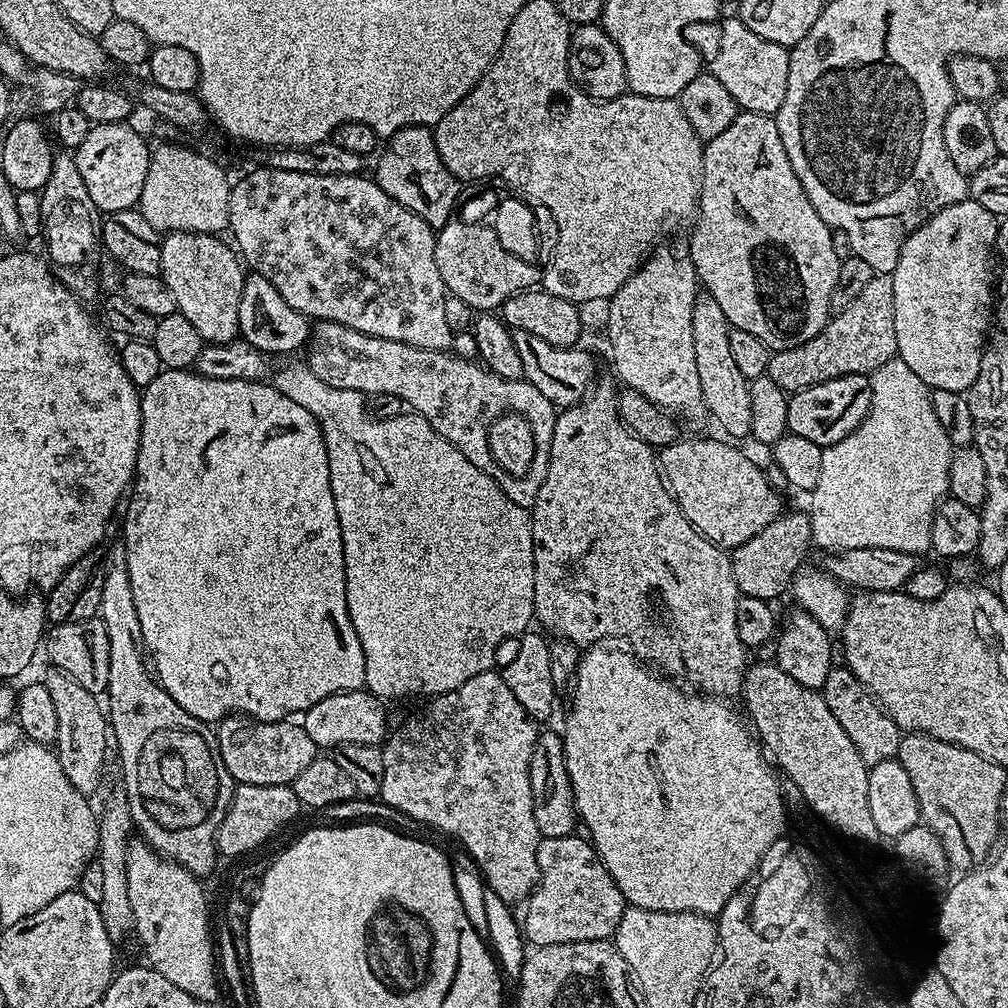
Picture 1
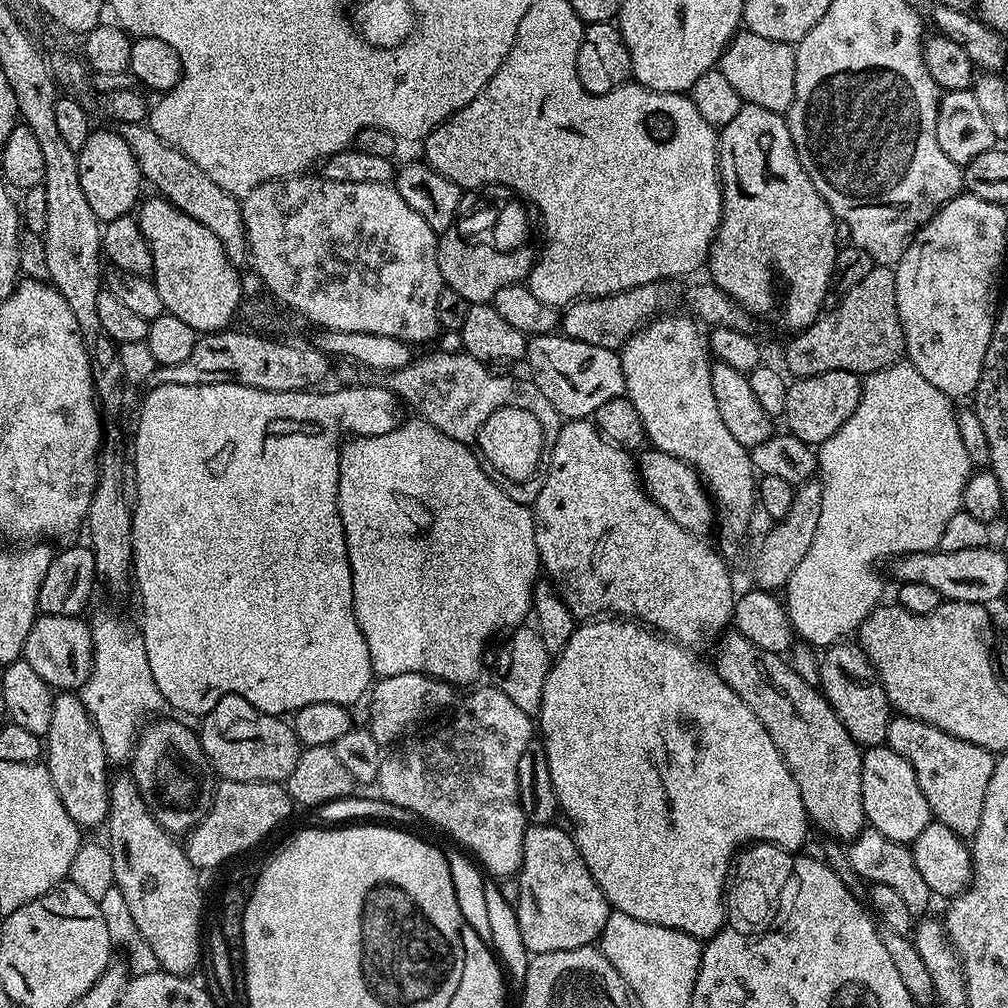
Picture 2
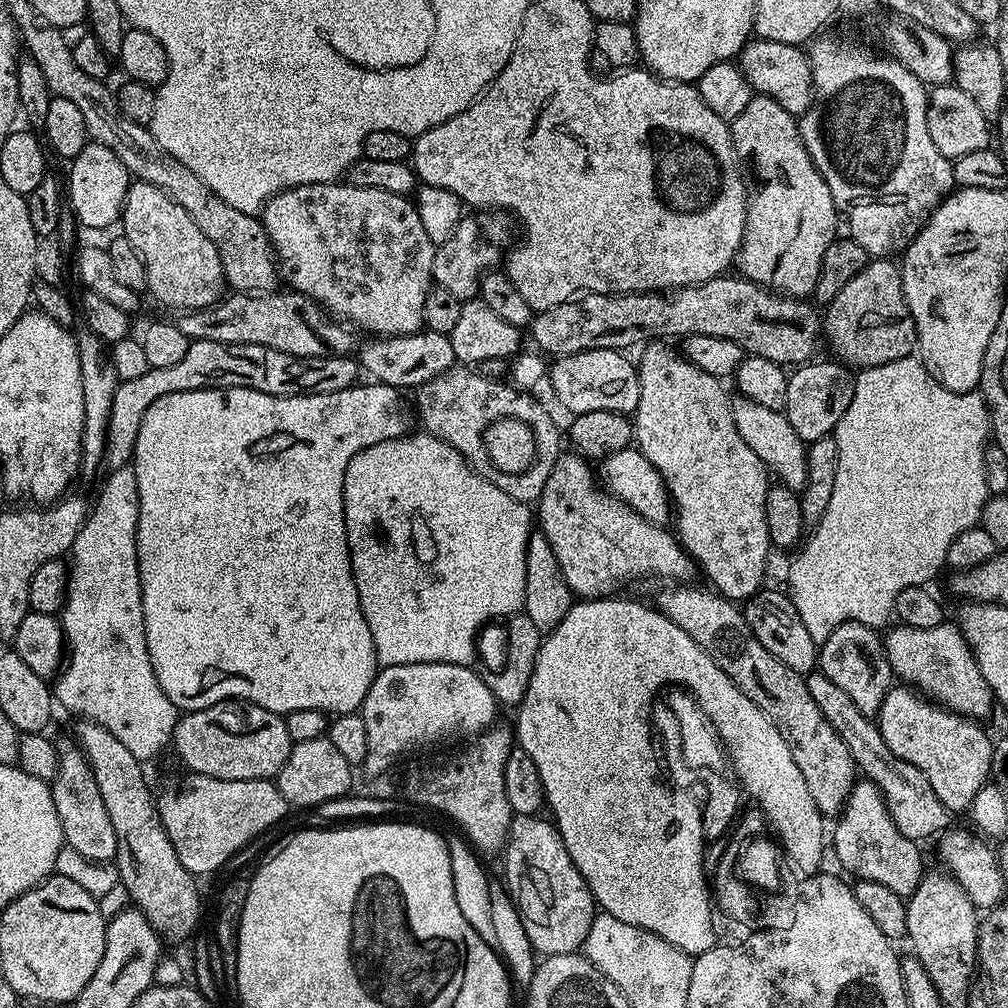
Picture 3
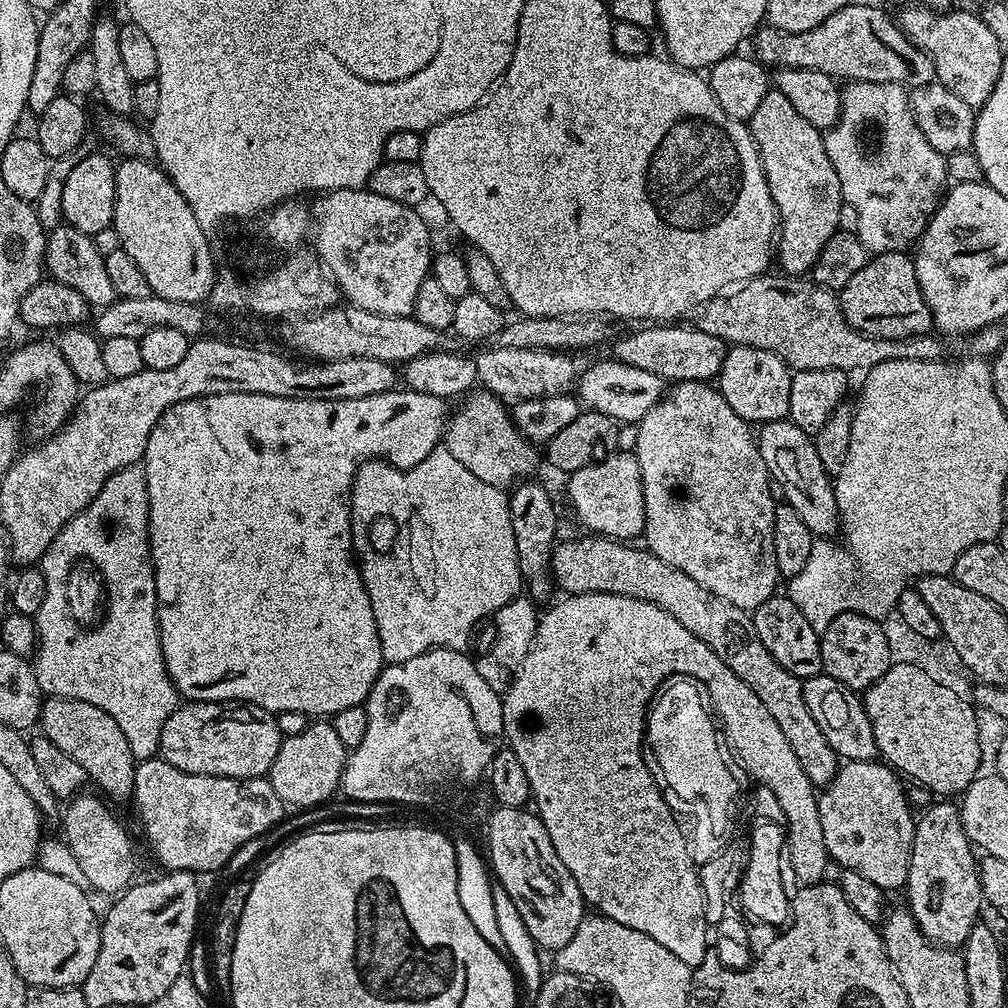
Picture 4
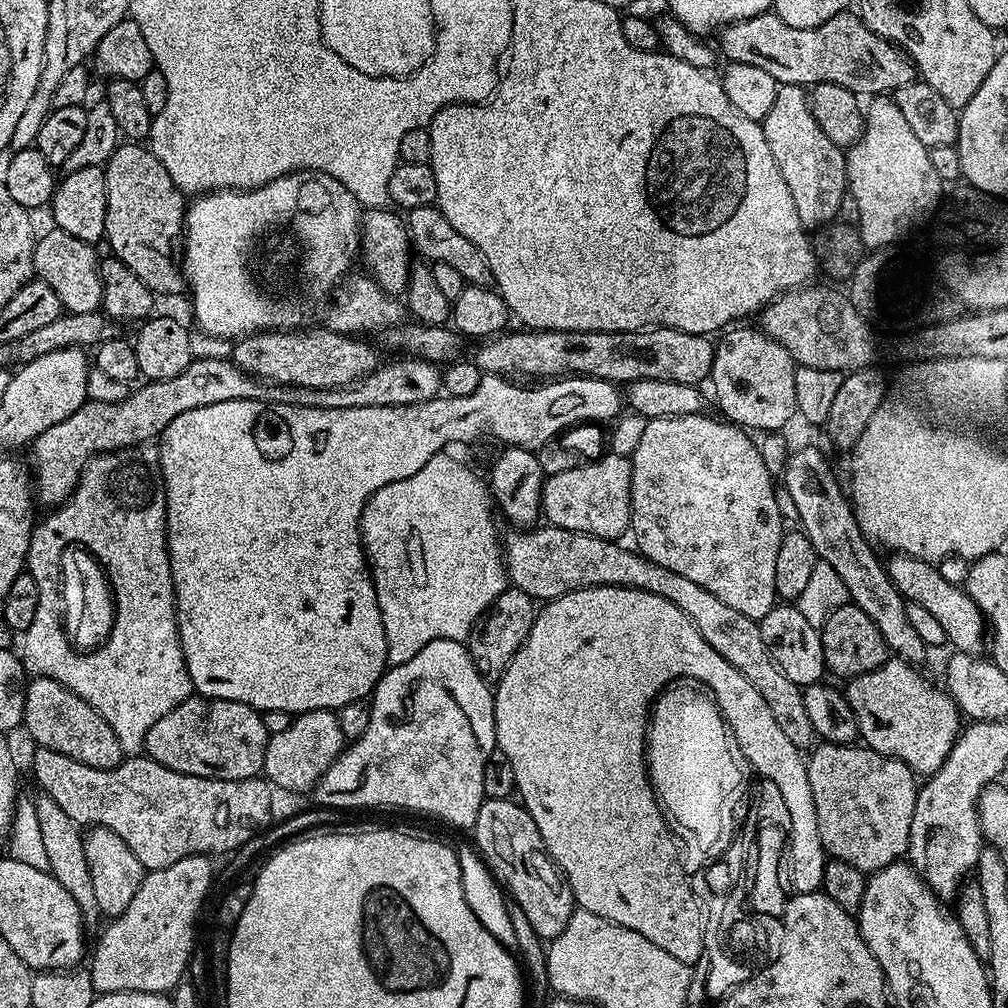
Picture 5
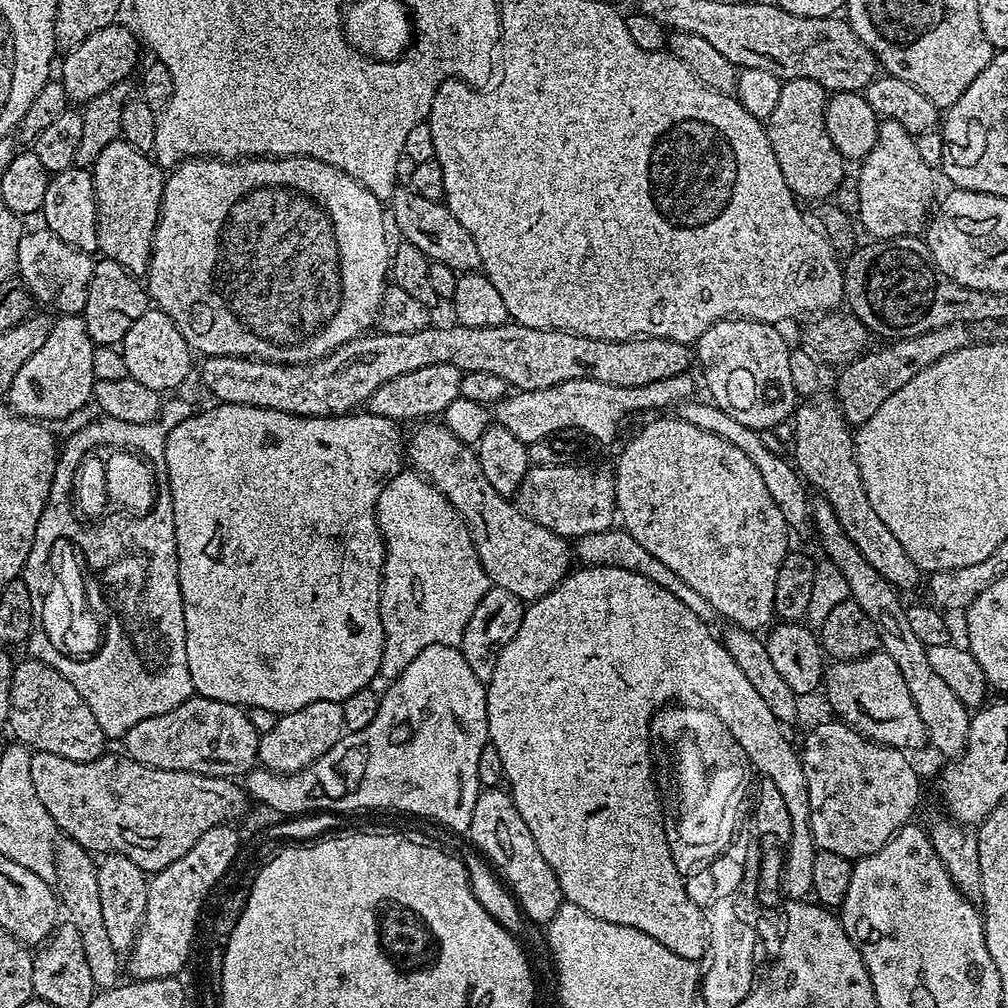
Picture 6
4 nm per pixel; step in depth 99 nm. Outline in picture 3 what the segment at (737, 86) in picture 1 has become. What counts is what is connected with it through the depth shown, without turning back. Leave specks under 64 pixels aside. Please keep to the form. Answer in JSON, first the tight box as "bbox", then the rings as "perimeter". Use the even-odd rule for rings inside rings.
{"bbox":[738,38,812,118],"perimeter":[[[752,38],[741,50],[738,66],[753,93],[774,98],[790,115],[799,118],[812,106],[812,61],[803,47]]]}

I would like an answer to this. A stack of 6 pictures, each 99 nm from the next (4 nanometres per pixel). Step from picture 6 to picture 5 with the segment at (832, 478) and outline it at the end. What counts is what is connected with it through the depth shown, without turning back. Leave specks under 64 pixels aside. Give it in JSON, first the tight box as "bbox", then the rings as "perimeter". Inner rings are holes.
{"bbox":[886,554,986,657],"perimeter":[[[892,554],[889,557],[886,560],[888,577],[905,601],[924,607],[942,625],[942,630],[946,630],[948,644],[955,651],[979,657],[986,648],[986,621],[984,612],[978,610],[974,598],[970,598],[963,587],[956,585],[955,588],[939,572],[941,569],[937,565],[903,554]]]}

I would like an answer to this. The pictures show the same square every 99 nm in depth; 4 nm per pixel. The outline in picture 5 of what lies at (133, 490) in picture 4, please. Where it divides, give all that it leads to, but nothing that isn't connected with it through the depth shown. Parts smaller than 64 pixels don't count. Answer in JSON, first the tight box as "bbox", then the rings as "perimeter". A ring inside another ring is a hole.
{"bbox":[19,442,194,757],"perimeter":[[[149,442],[134,448],[124,448],[124,458],[118,458],[115,454],[93,456],[80,472],[80,480],[72,495],[49,512],[52,513],[41,524],[39,521],[33,527],[28,547],[30,568],[38,582],[38,610],[34,613],[34,622],[30,622],[28,629],[22,633],[24,652],[19,653],[20,661],[24,663],[24,671],[29,677],[54,678],[82,699],[94,702],[96,712],[102,714],[102,718],[110,722],[110,730],[118,734],[121,753],[125,757],[139,756],[144,752],[144,739],[146,734],[150,734],[150,726],[154,726],[162,714],[170,714],[174,706],[178,706],[194,692],[180,649],[180,635],[176,625],[176,595],[168,557],[168,519],[159,447]],[[124,464],[144,464],[144,468],[132,468],[132,472],[124,472]],[[120,484],[124,484],[124,492],[128,492],[128,496],[136,496],[136,492],[148,492],[148,500],[144,500],[144,504],[136,504],[136,508],[124,508],[120,505],[120,492],[111,492],[111,488],[120,488]],[[68,540],[84,540],[84,544],[92,544],[92,548],[96,548],[100,560],[108,564],[108,572],[112,572],[112,584],[116,584],[116,596],[120,596],[120,620],[116,620],[116,636],[112,636],[108,652],[100,652],[100,656],[93,653],[72,656],[72,652],[64,648],[64,636],[60,636],[60,628],[56,628],[56,556],[60,556],[60,548],[64,548]],[[124,632],[136,632],[136,636],[124,636]],[[60,656],[68,656],[68,664],[64,664]],[[88,672],[112,672],[112,676],[88,676]]]}

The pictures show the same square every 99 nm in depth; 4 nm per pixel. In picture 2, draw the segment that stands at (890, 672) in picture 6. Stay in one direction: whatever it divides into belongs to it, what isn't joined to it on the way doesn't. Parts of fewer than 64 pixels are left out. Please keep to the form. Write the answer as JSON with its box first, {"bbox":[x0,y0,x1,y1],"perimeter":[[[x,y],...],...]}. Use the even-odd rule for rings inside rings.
{"bbox":[886,714,996,838],"perimeter":[[[899,714],[893,715],[886,744],[913,766],[933,817],[950,826],[961,838],[975,836],[982,822],[986,786],[990,786],[990,774],[994,774],[996,765],[993,753],[954,738],[941,728]]]}

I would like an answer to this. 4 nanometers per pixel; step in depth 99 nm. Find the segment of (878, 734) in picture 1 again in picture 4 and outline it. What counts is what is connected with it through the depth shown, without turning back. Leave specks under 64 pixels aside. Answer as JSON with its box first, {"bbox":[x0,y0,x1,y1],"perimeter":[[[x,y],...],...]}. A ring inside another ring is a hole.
{"bbox":[820,612,893,694],"perimeter":[[[857,612],[838,614],[838,618],[834,618],[830,622],[830,626],[826,626],[826,630],[820,633],[820,649],[822,650],[823,675],[842,683],[843,686],[857,694],[863,693],[874,681],[882,678],[882,674],[886,674],[886,670],[893,663],[889,647],[886,646],[886,637],[881,621],[871,620],[869,616],[863,616]]]}

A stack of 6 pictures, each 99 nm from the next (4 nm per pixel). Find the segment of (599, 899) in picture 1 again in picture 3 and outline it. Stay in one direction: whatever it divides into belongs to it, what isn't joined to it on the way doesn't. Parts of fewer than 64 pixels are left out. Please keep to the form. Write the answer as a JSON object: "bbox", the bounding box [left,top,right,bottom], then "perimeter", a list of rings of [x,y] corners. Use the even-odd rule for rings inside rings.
{"bbox":[502,815,598,957],"perimeter":[[[513,815],[512,825],[508,831],[508,842],[502,849],[504,856],[504,880],[506,892],[520,912],[526,935],[533,948],[541,957],[557,956],[558,954],[579,953],[584,946],[586,934],[590,934],[590,926],[598,915],[598,905],[592,891],[586,886],[582,874],[578,874],[578,866],[570,858],[566,846],[562,842],[562,834],[556,829],[555,823],[543,815]]]}

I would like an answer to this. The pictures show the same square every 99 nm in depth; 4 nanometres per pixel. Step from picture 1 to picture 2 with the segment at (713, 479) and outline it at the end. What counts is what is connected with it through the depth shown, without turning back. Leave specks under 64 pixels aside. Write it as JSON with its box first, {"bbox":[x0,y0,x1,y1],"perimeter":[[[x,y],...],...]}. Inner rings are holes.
{"bbox":[638,446,714,537],"perimeter":[[[651,446],[645,447],[640,454],[641,456],[638,456],[638,471],[645,494],[659,508],[666,510],[670,514],[670,518],[674,522],[678,522],[678,526],[682,526],[682,530],[690,530],[699,537],[708,534],[704,532],[710,531],[711,528],[713,531],[714,501],[696,469],[686,462],[674,458],[672,454],[666,454]]]}

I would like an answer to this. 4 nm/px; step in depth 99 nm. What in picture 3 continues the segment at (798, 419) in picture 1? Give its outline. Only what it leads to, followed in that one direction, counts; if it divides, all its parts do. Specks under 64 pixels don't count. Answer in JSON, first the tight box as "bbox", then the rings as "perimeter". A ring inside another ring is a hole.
{"bbox":[782,358,856,442],"perimeter":[[[832,358],[827,359],[801,364],[788,377],[786,402],[782,411],[790,426],[794,426],[794,434],[798,434],[798,438],[806,442],[832,436],[842,414],[846,414],[846,406],[850,406],[850,398],[854,394],[856,381],[853,373],[843,363]]]}

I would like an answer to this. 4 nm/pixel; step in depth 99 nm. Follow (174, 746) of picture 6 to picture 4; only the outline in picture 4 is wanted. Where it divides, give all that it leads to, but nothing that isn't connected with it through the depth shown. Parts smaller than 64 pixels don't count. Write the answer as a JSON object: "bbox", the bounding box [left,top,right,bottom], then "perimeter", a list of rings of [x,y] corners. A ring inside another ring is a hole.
{"bbox":[158,700,282,780],"perimeter":[[[193,700],[181,703],[158,733],[162,759],[183,772],[259,780],[274,766],[282,739],[273,713],[253,704]]]}

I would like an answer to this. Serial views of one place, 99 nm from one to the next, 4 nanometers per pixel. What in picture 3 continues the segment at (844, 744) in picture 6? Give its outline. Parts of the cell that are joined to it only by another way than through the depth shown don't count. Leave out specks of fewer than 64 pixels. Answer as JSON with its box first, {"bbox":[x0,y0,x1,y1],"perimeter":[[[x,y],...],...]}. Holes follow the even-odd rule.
{"bbox":[830,779,926,898],"perimeter":[[[857,779],[836,822],[836,829],[830,832],[830,848],[836,851],[837,862],[849,872],[849,877],[879,882],[889,890],[894,890],[894,894],[905,898],[914,894],[926,871],[924,860],[920,857],[921,845],[902,834],[895,826],[875,782]]]}

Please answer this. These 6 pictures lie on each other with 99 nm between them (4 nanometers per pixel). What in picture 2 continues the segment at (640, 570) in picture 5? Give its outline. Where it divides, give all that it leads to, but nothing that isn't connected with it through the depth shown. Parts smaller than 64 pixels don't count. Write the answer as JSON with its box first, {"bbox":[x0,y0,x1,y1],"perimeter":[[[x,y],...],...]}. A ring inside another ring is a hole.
{"bbox":[715,630,866,842],"perimeter":[[[728,630],[715,641],[716,673],[754,710],[766,726],[774,746],[782,754],[808,811],[808,819],[829,837],[851,842],[864,831],[866,819],[862,802],[862,749],[842,726],[819,687],[810,685],[793,670],[781,653],[754,646],[740,632]]]}

